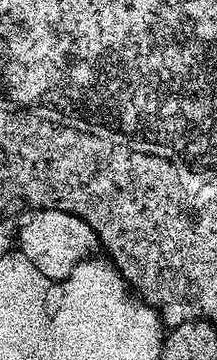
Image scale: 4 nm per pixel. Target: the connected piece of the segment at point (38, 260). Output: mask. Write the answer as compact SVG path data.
M38 209L30 212L28 216L24 218L24 221L25 226L23 226L22 229L20 226L19 232L16 234L16 244L19 246L21 254L35 262L35 264L37 264L37 270L47 279L62 281L64 277L71 275L71 271L76 265L81 261L90 260L90 258L96 254L93 252L98 252L99 242L93 228L83 219L79 219L67 211L59 211L58 209Z

